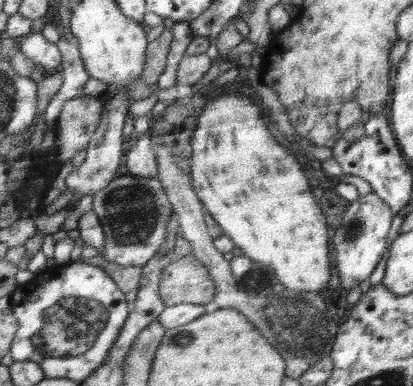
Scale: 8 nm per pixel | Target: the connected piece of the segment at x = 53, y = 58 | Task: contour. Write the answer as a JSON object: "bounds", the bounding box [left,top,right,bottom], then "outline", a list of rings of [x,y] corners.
{"bounds":[18,32,63,75],"outline":[[[41,32],[21,37],[18,41],[23,54],[42,66],[47,75],[63,69],[63,54],[59,46],[49,42]]]}

